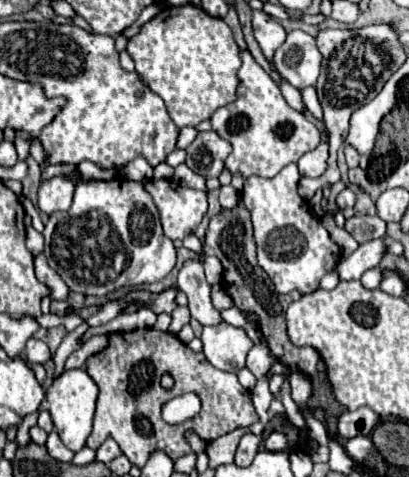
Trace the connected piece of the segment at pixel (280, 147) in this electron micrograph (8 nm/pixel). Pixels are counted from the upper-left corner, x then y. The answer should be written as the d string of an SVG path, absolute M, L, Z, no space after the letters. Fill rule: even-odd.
M240 49L242 67L238 69L238 93L236 101L230 105L224 105L212 115L212 131L216 131L224 141L232 145L232 153L226 159L226 169L236 175L240 173L244 179L258 175L258 177L274 177L282 167L288 163L296 163L306 151L312 151L320 143L320 131L314 123L310 123L302 113L294 111L282 97L280 87L268 77L268 73L254 61L248 49Z

